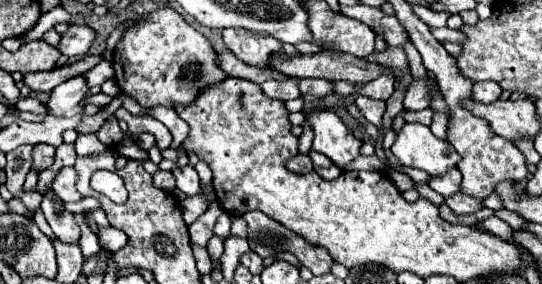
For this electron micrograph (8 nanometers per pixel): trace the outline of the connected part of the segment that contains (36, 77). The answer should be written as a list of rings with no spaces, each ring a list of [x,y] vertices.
[[[87,55],[83,57],[81,61],[75,61],[71,65],[65,65],[65,67],[57,67],[53,71],[47,71],[47,73],[27,73],[25,75],[25,85],[33,91],[33,93],[43,93],[43,91],[51,91],[55,89],[59,83],[71,79],[71,77],[77,77],[77,75],[83,75],[85,71],[89,71],[93,65],[97,65],[101,61],[99,55]]]

